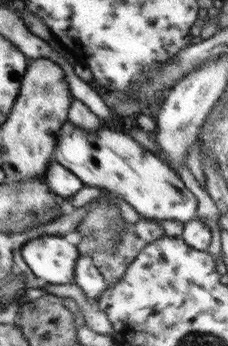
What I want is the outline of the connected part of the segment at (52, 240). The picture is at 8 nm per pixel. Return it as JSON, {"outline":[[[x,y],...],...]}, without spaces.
{"outline":[[[44,235],[30,238],[20,249],[32,273],[47,283],[74,283],[74,268],[78,249],[64,236]]]}

